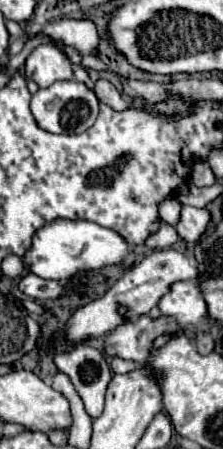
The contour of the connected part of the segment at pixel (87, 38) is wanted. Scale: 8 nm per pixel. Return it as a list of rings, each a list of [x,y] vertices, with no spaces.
[[[53,20],[47,22],[39,34],[63,42],[65,46],[73,46],[79,52],[91,52],[99,58],[99,54],[95,52],[95,48],[99,46],[99,32],[93,20]]]

